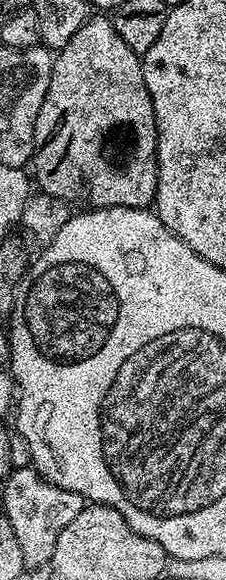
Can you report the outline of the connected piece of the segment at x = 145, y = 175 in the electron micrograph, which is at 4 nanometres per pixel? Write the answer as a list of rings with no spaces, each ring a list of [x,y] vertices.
[[[91,17],[81,26],[79,33],[67,41],[56,52],[53,61],[53,72],[50,73],[50,84],[47,85],[46,96],[39,109],[39,117],[35,121],[35,133],[33,134],[33,158],[31,160],[32,178],[42,192],[46,195],[59,197],[64,203],[76,205],[81,209],[95,207],[143,207],[148,208],[157,198],[157,126],[155,125],[155,109],[151,105],[151,93],[143,81],[143,69],[141,68],[142,56],[136,55],[131,49],[127,49],[119,33],[115,33],[115,25],[112,18],[97,19]]]

